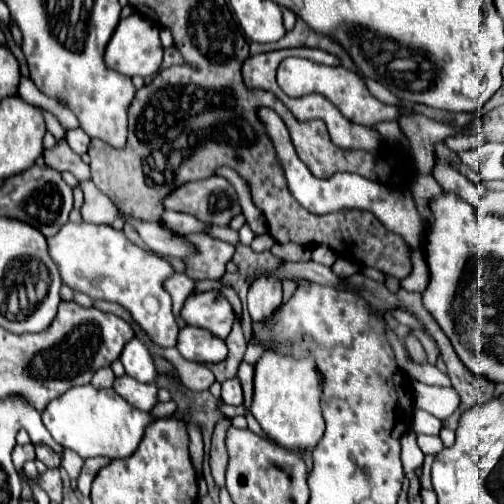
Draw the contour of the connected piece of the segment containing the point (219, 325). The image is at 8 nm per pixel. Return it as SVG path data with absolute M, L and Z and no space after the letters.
M202 292L188 296L182 308L182 318L186 324L208 328L212 334L226 338L234 324L234 310L220 292Z

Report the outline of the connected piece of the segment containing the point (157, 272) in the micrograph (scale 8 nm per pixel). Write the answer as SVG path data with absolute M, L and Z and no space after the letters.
M66 222L52 238L48 238L48 256L58 266L62 284L92 300L108 300L124 306L158 346L176 346L178 326L172 316L170 294L164 288L164 282L174 270L166 260L134 246L126 240L124 232L118 232L112 226L96 226L88 222Z

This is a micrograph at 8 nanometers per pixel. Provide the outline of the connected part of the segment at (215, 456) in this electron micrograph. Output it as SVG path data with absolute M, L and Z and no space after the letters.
M224 418L222 422L218 422L214 436L212 436L212 450L210 450L210 468L212 468L212 478L214 482L222 488L224 486L224 474L226 474L226 464L228 464L228 454L224 448L224 436L226 430L230 426L230 420Z

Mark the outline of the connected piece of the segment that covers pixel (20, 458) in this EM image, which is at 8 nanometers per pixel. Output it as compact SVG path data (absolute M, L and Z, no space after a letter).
M26 444L26 446L16 446L14 448L14 452L12 452L12 460L14 460L14 466L16 466L16 470L22 470L22 466L24 466L24 462L26 460L36 460L36 456L34 456L34 446L32 444Z

